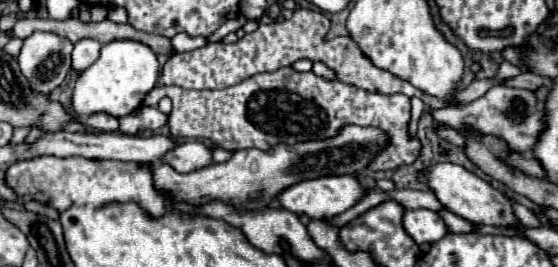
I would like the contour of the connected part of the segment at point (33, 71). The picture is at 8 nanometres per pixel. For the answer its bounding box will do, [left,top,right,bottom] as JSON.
[18,32,74,94]

